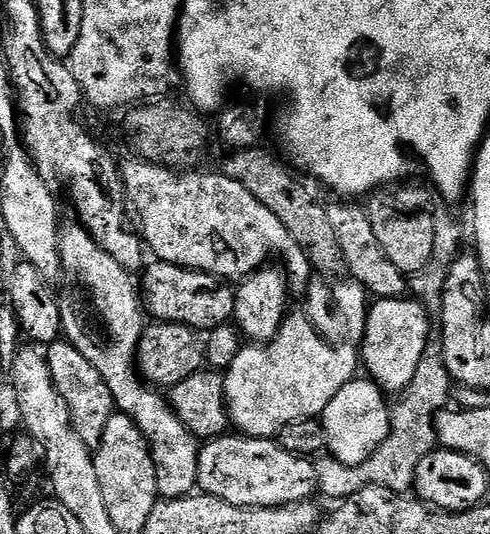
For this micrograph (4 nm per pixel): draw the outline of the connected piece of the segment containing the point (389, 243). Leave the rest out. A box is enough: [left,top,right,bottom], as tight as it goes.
[365,184,437,276]

